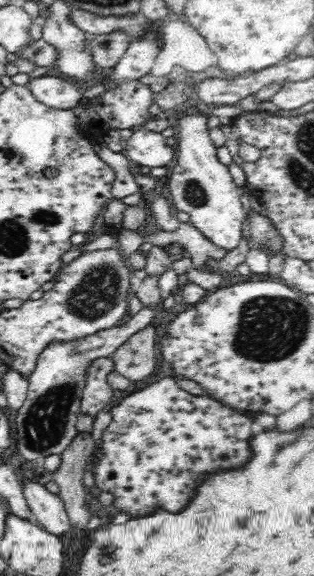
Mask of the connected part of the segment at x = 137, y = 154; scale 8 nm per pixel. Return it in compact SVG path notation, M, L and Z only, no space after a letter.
M135 127L124 142L124 156L132 164L149 168L168 166L174 160L176 145L168 145L162 132Z

